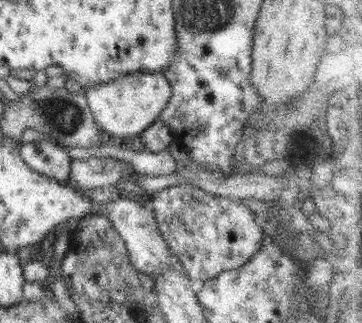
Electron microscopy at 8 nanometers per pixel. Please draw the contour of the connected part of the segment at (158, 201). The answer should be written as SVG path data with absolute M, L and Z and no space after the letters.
M185 182L165 187L151 197L162 240L194 283L246 264L262 246L264 234L258 225L259 216L243 203L209 194Z

